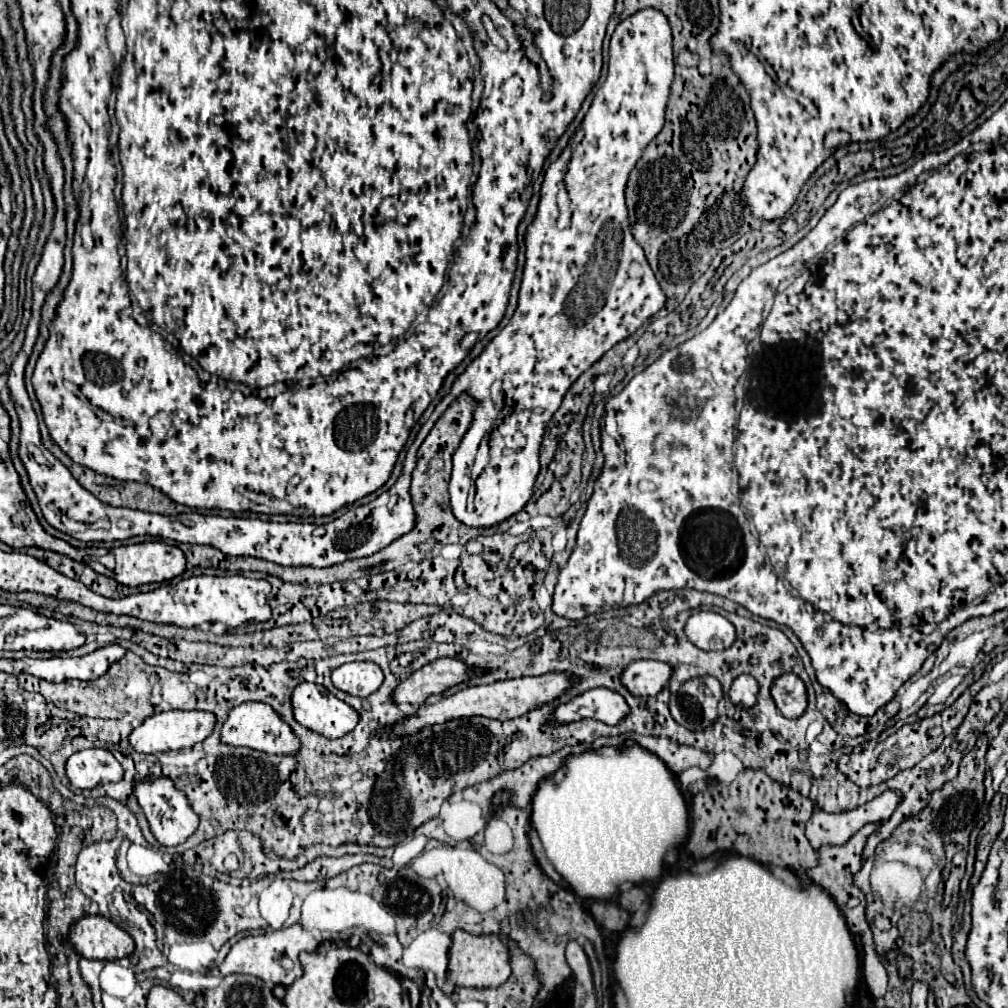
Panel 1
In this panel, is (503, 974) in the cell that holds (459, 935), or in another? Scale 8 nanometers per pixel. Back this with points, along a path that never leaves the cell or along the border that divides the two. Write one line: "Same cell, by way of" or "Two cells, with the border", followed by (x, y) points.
Same cell, by way of (503, 972)

